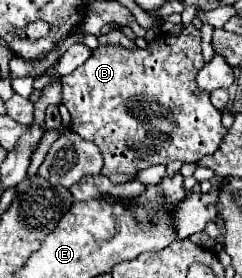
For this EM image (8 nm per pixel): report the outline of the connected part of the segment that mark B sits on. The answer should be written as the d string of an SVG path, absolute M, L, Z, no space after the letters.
M186 24L176 36L158 34L156 40L150 42L144 50L128 50L114 44L98 46L80 68L60 78L62 102L72 114L70 128L100 148L104 156L102 174L108 176L112 184L130 182L140 170L156 164L166 166L172 160L190 164L204 154L216 152L218 144L222 142L222 136L226 136L226 128L220 122L220 110L216 110L210 102L210 94L198 92L194 78L202 66L204 60L200 50L200 30L196 30L192 24Z

